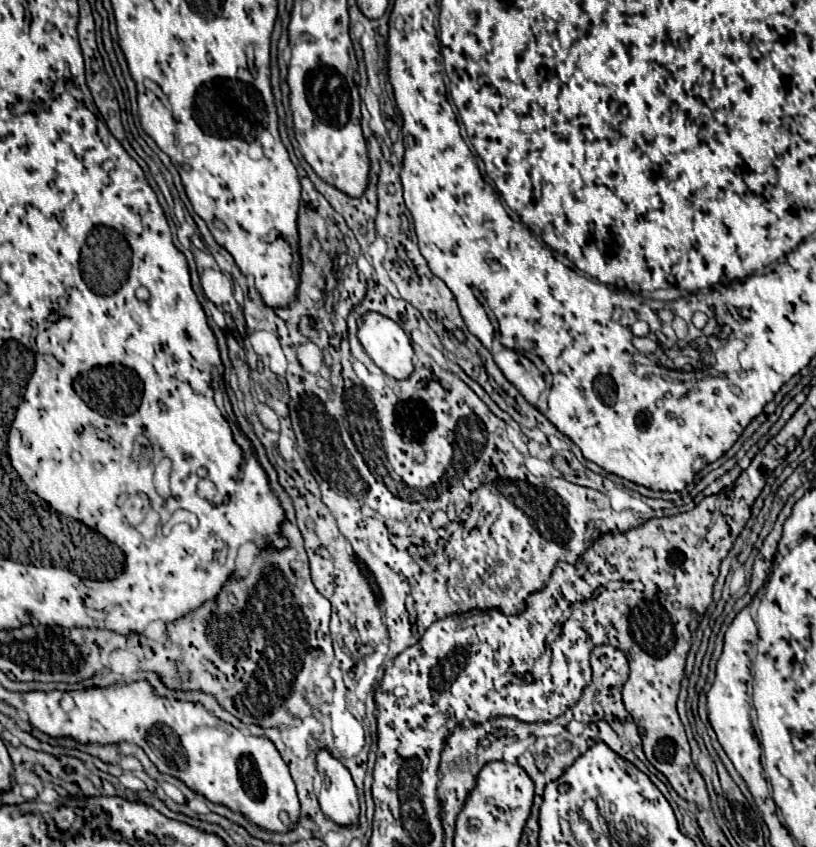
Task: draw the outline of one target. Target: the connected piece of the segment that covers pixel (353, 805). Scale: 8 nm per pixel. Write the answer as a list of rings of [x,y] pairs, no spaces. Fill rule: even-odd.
[[[326,749],[318,751],[316,763],[322,777],[322,789],[318,795],[322,813],[340,827],[356,825],[360,817],[360,803],[350,771]]]

